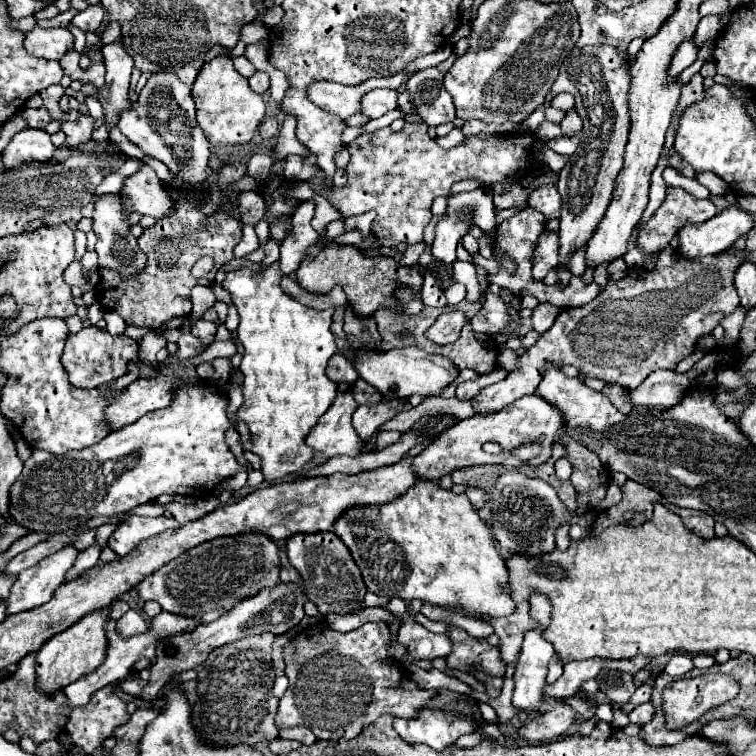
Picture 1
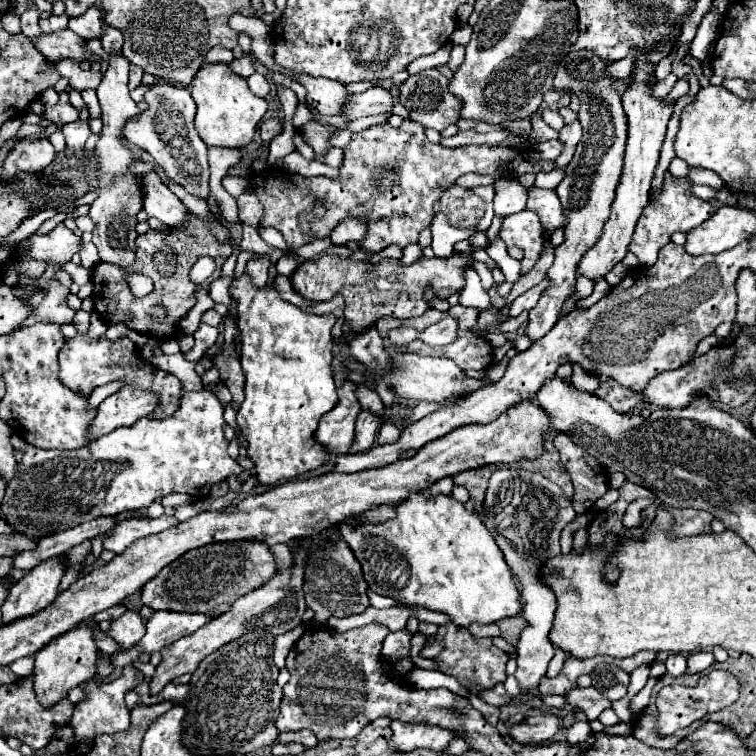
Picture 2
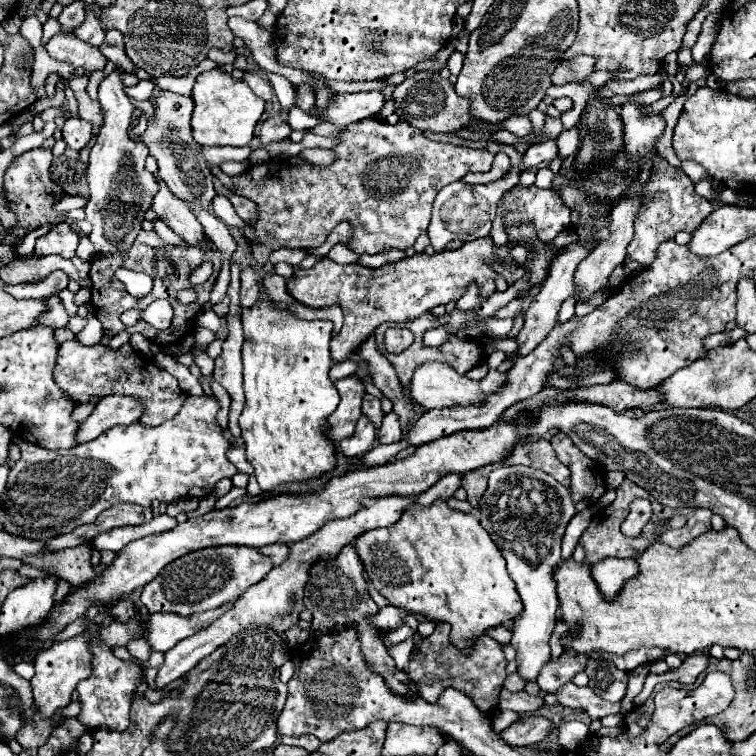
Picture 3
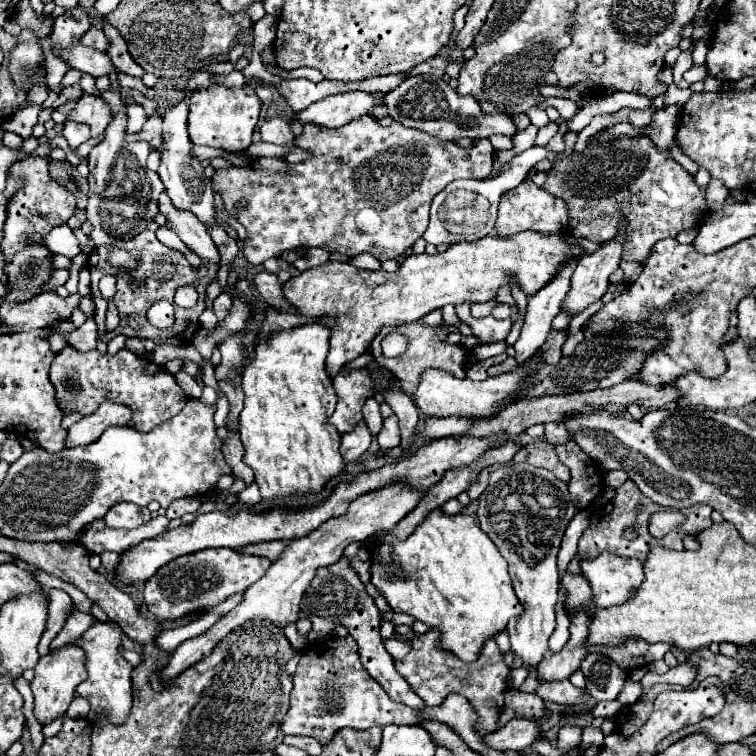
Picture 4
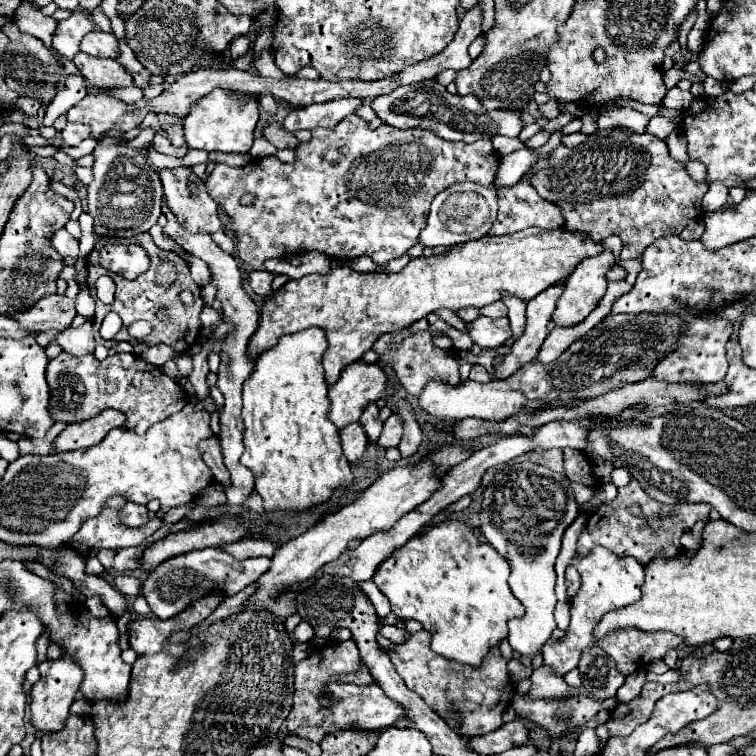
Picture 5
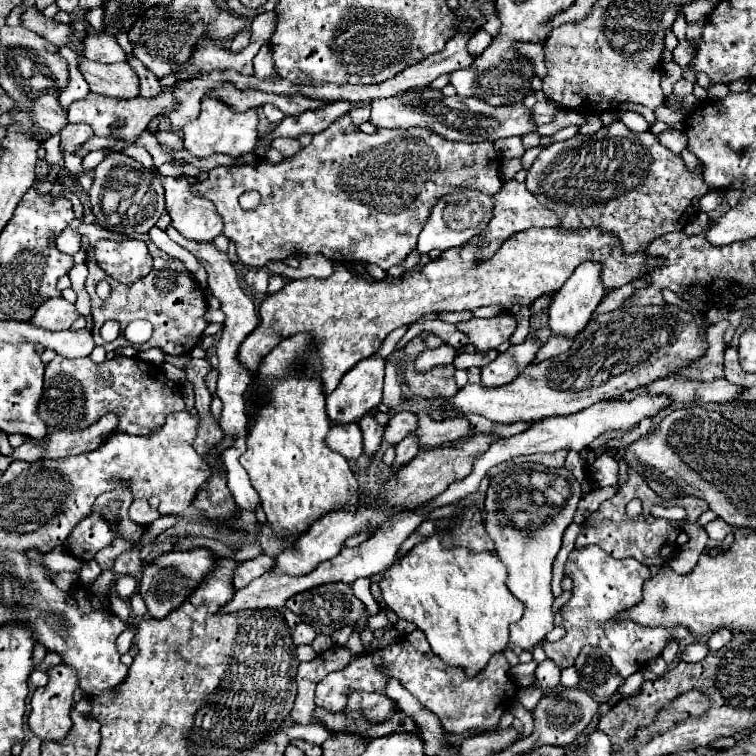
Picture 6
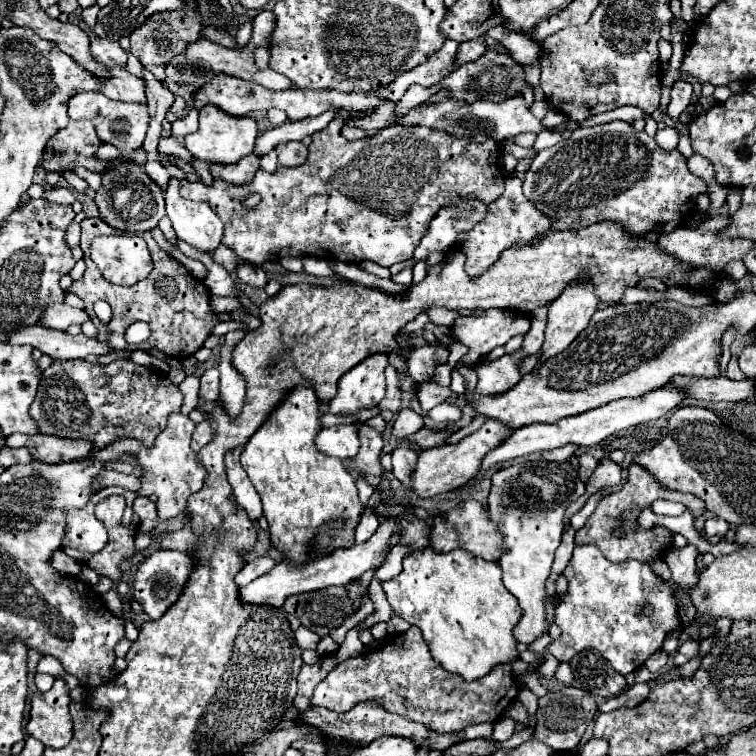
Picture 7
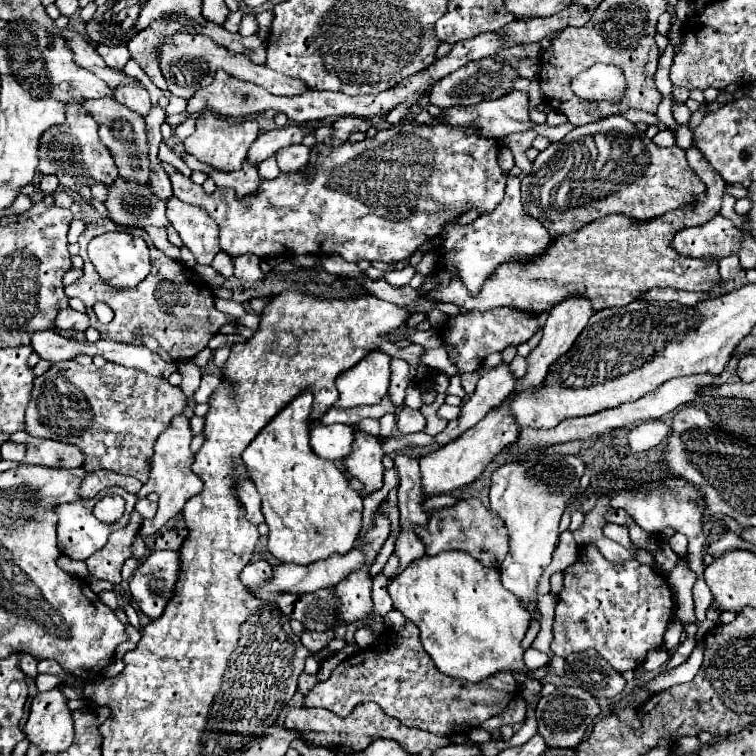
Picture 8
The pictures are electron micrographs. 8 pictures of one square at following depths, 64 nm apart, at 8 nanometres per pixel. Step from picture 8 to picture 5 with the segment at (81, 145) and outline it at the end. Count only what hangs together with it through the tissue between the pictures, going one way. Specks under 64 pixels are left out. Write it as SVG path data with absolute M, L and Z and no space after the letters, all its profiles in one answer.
M68 122L66 128L62 130L62 136L64 136L66 146L78 146L84 138L90 136L90 128L86 124L72 124L72 122Z

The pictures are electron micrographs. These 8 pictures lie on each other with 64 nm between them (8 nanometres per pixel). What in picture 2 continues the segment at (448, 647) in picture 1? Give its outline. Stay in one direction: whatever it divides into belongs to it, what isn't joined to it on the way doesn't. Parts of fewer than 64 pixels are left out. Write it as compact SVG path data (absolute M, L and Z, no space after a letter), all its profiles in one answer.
M424 636L424 638L426 638L426 642L424 642L422 650L420 650L420 656L422 658L436 658L444 650L444 642L436 640L434 636Z

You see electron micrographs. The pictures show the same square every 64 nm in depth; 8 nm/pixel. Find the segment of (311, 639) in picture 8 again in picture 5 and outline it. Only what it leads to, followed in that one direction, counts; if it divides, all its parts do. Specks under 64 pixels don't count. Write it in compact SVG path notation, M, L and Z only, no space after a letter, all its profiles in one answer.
M302 620L302 622L296 626L294 636L296 636L300 642L308 642L308 640L314 636L314 630L312 630L312 626L310 626L308 622L304 622L304 620Z

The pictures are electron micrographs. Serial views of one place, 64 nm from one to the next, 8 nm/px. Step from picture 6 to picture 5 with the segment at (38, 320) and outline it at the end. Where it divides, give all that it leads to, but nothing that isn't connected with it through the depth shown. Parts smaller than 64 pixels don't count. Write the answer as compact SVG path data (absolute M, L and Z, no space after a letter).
M50 294L40 298L34 306L28 310L22 310L14 316L14 320L24 330L44 332L44 330L66 330L70 328L70 322L76 316L74 300L68 296Z

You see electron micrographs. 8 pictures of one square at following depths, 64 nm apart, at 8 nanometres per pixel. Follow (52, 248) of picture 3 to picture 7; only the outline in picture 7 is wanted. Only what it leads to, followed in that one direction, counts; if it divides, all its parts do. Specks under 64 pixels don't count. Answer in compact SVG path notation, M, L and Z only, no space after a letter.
M72 222L72 224L68 226L68 230L66 230L66 244L68 244L70 250L80 244L80 224Z

